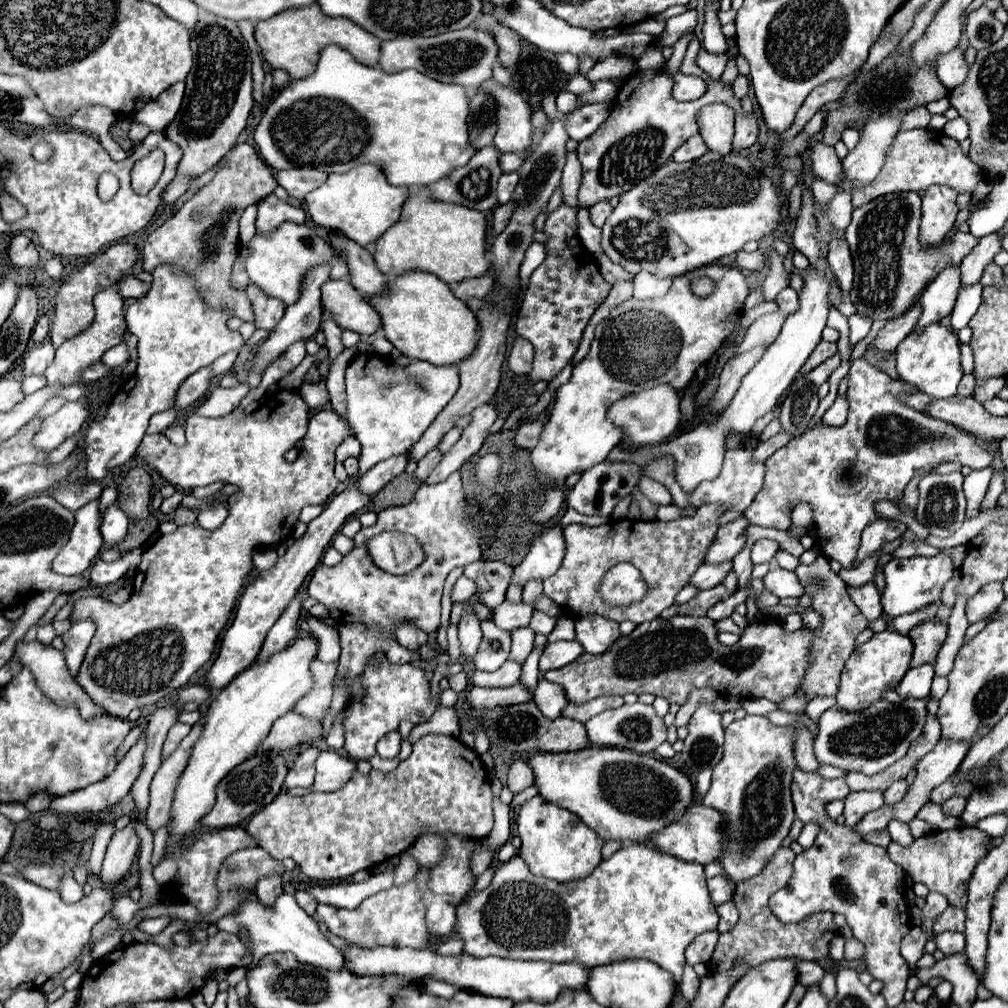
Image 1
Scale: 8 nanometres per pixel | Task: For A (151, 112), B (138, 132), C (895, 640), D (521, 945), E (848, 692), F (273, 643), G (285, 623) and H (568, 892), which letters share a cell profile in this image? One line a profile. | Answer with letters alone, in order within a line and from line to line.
A
B
C E
D H
F G

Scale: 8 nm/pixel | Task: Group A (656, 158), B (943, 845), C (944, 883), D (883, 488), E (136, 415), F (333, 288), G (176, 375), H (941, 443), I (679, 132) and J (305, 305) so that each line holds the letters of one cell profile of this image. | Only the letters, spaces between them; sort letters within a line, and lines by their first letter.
A I
B C
D H
E G
F
J

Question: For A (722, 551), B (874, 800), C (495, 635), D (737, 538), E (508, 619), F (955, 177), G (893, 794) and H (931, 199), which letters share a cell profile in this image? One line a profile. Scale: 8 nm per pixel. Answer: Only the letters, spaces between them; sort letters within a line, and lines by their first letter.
A D
B
C
E
F
G
H

